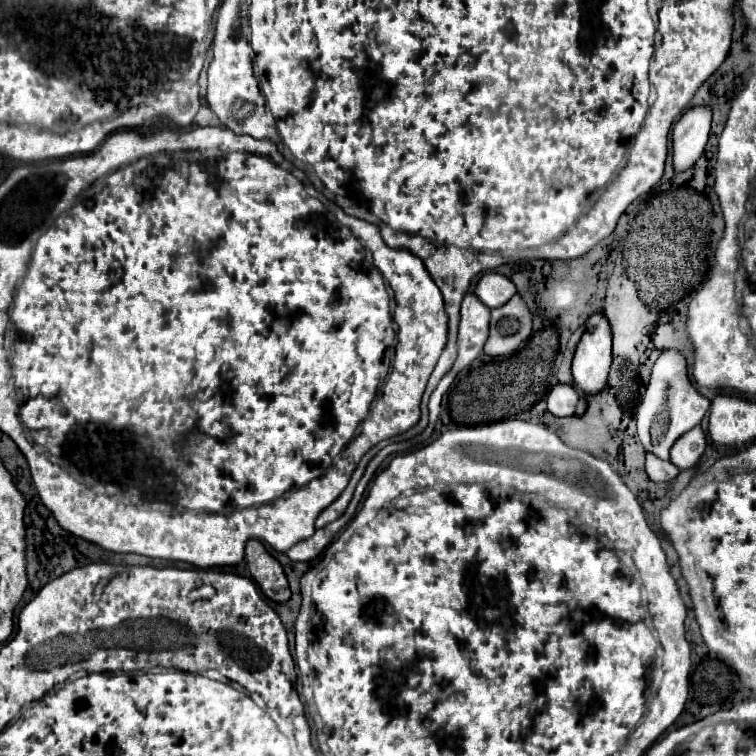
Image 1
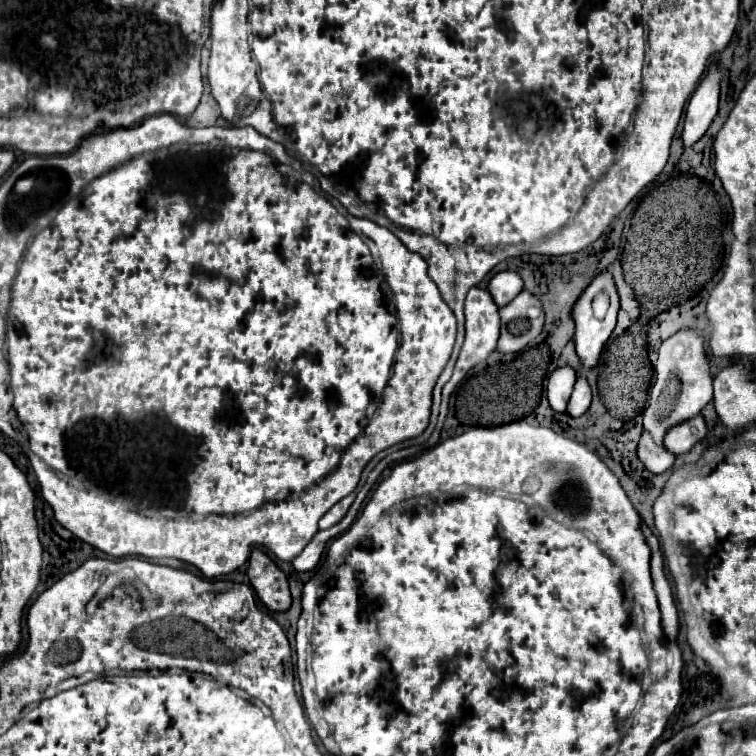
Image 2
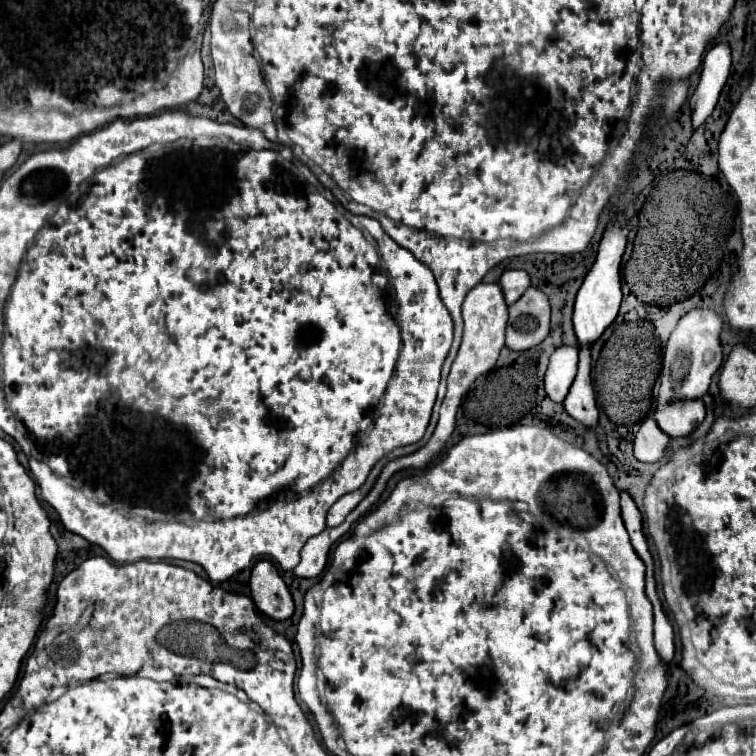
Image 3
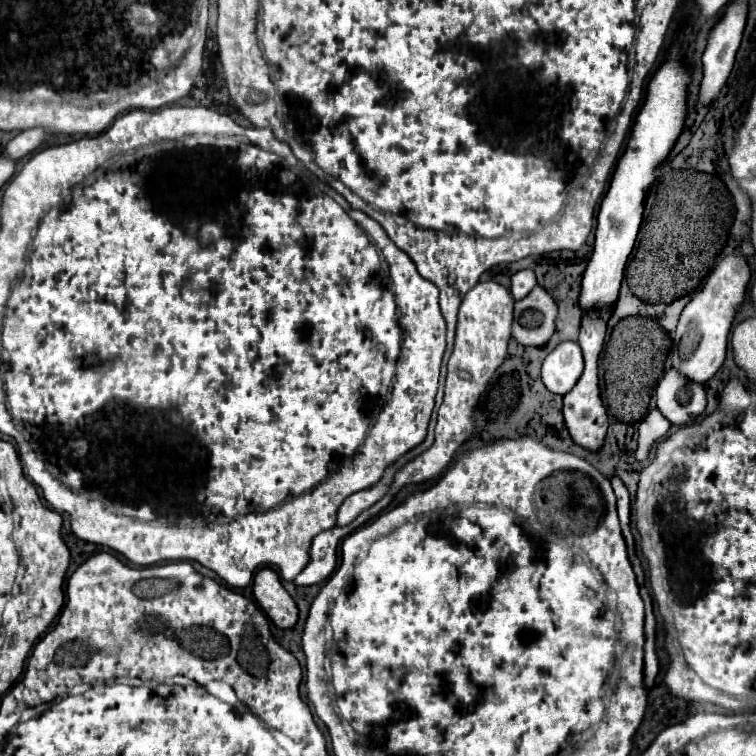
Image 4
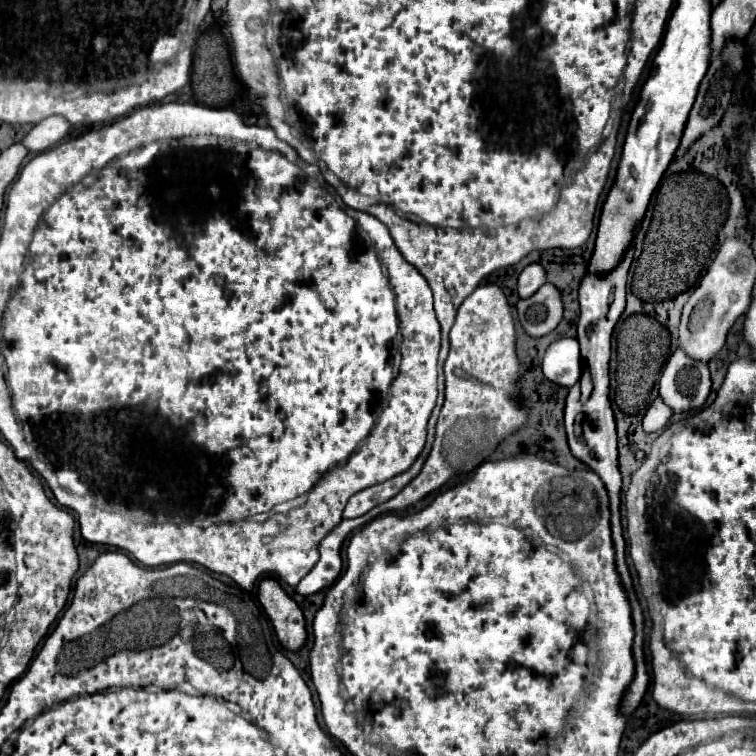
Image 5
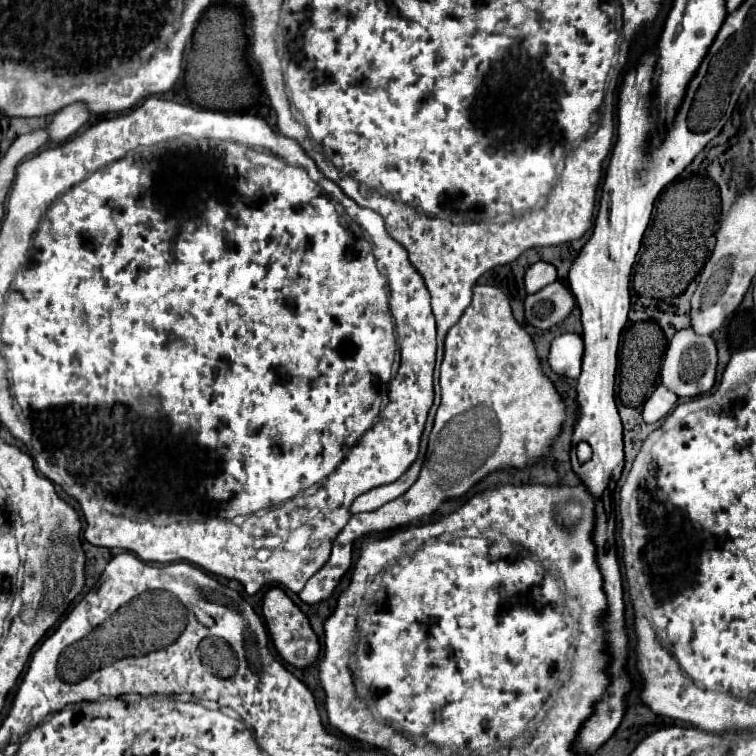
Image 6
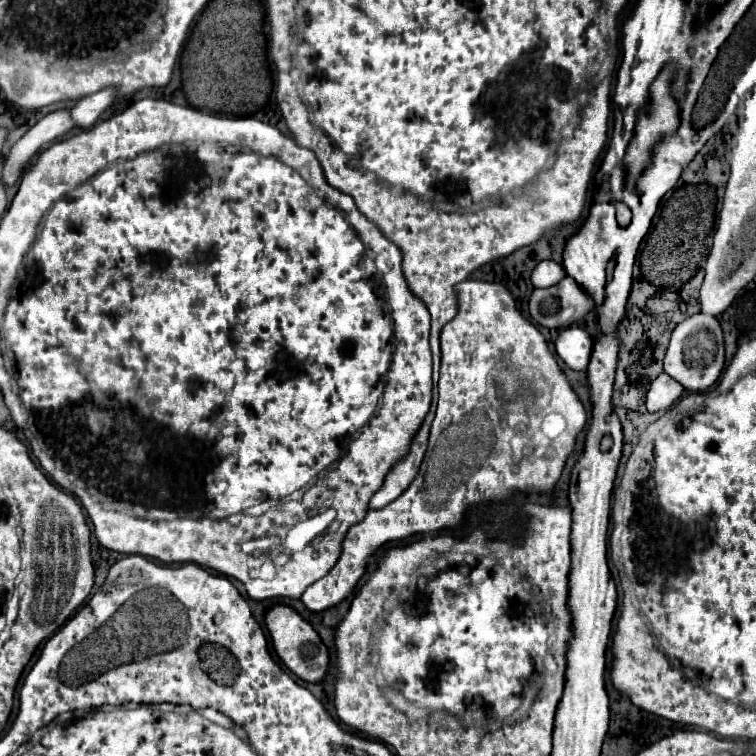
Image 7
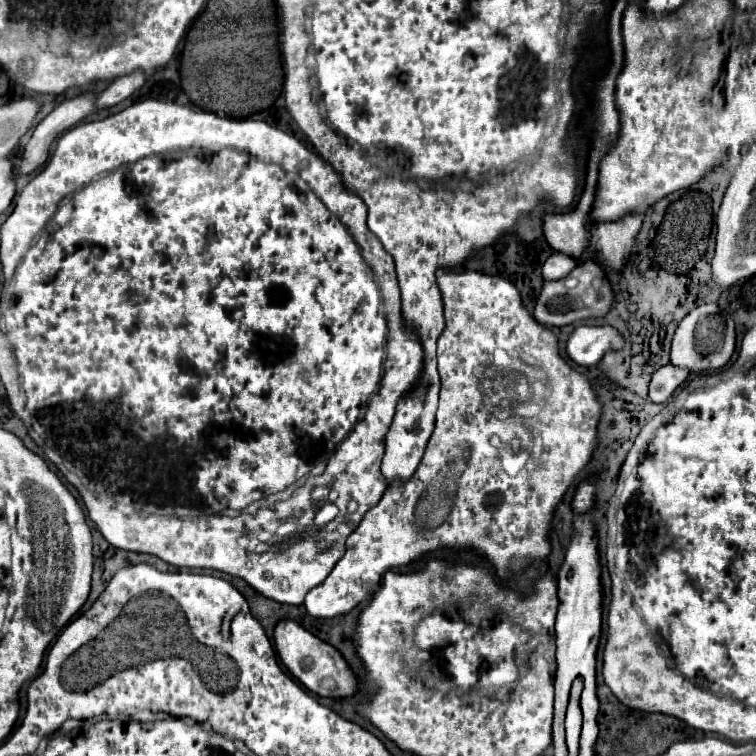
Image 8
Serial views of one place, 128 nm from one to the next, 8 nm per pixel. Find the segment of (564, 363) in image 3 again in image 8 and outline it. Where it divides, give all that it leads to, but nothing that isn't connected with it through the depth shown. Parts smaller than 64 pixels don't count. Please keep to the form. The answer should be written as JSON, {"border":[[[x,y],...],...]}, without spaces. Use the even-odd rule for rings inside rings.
{"border":[[[578,326],[566,342],[566,352],[580,366],[596,366],[604,354],[620,352],[624,344],[624,336],[614,326]]]}

